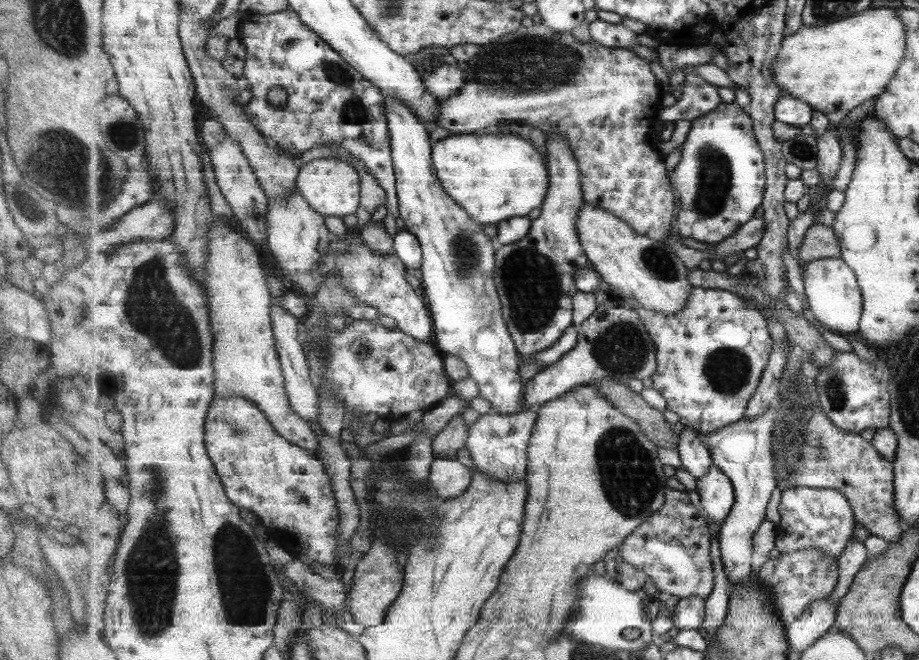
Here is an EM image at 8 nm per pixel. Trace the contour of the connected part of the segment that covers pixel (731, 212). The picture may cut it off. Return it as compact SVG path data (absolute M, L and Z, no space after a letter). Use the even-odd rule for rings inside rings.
M721 101L713 112L691 122L691 129L685 143L681 146L681 151L678 165L668 170L673 190L676 191L676 196L680 200L680 211L676 213L676 228L681 237L693 238L707 246L719 244L747 224L757 212L757 208L764 202L768 183L766 160L754 131L754 120L746 110L742 111L740 105Z

